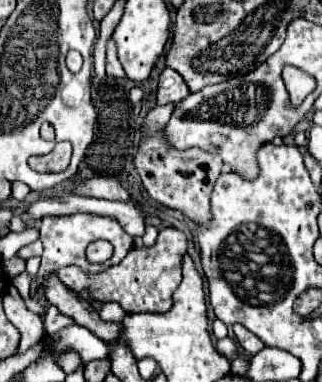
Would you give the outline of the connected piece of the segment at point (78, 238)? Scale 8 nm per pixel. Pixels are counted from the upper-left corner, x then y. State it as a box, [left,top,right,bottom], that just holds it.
[37,214,133,284]

